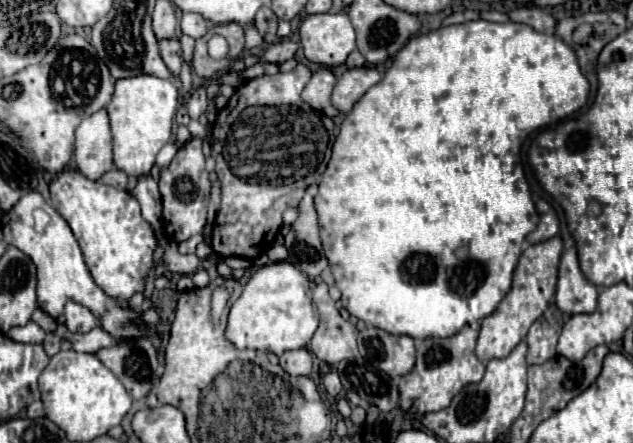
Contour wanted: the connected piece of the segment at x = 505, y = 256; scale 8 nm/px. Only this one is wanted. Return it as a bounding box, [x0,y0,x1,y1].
[316,20,590,338]

